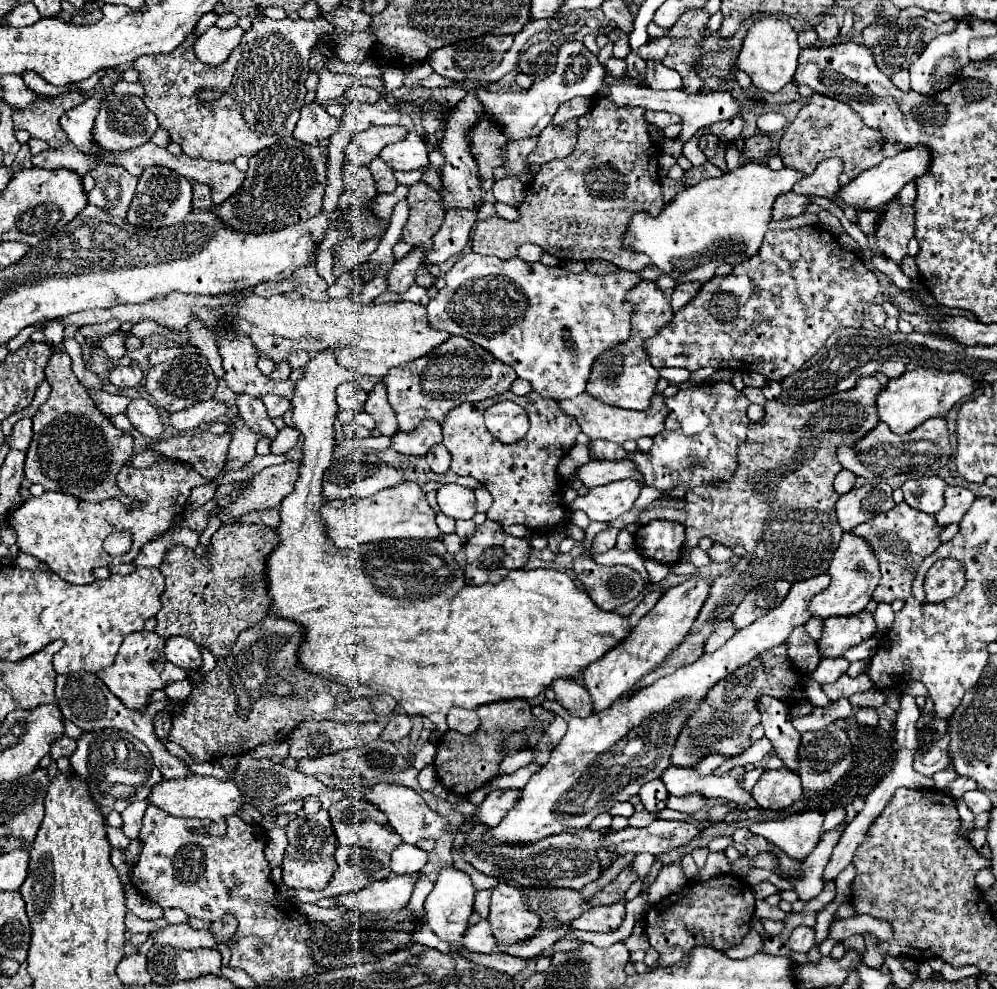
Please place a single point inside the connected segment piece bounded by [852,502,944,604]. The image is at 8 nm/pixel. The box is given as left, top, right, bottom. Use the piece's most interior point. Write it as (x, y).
(902, 538)

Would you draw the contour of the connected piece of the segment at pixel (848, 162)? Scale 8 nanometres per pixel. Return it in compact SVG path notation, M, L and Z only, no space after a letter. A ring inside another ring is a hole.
M812 94L810 102L798 112L796 120L790 124L790 128L782 136L778 154L784 166L796 168L804 174L812 174L818 162L838 156L844 160L846 174L850 178L856 178L864 170L878 166L884 160L882 148L884 148L884 138L880 130L866 126L862 118L848 104L828 96Z

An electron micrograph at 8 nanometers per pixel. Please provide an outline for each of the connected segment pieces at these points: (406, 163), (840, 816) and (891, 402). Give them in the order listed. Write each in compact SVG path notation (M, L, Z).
M405 115L402 117L400 125L405 125L408 135L402 142L390 144L388 148L384 148L384 152L380 154L380 158L394 170L420 170L420 168L428 168L428 146L426 142L418 136L418 132L414 130L412 119Z
M832 806L828 812L826 812L826 820L824 820L824 832L828 828L836 828L836 824L844 822L846 818L846 810L842 806Z
M914 368L910 372L904 372L900 378L890 380L888 388L880 392L878 396L878 416L882 422L886 422L896 434L910 432L916 428L916 424L922 424L924 420L932 416L946 416L950 408L970 394L974 394L980 388L978 382L974 382L970 376L954 370L934 370L934 368Z

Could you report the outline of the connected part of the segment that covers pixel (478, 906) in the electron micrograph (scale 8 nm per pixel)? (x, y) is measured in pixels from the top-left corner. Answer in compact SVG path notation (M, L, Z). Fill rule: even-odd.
M480 890L480 892L476 894L476 902L474 902L474 914L472 914L470 924L476 924L478 920L488 918L488 912L490 912L490 890Z

